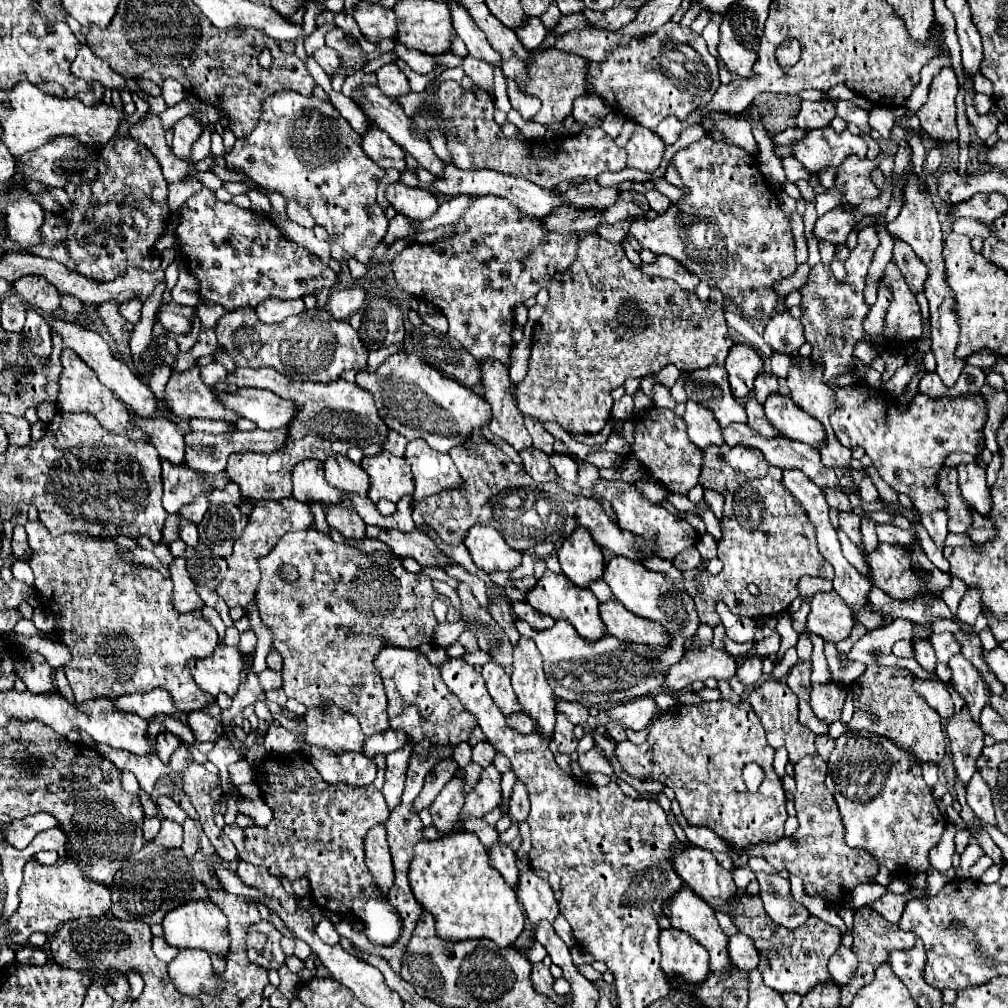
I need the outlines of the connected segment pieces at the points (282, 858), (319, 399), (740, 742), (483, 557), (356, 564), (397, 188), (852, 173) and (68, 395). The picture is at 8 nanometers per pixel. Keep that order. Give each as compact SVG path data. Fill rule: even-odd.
M299 753L267 755L253 775L257 777L257 785L265 781L263 787L267 791L263 799L275 817L267 827L240 827L235 823L223 827L239 857L251 865L267 867L277 879L287 877L293 881L301 875L309 877L313 903L317 907L337 915L353 915L361 919L373 943L393 945L401 937L401 919L375 887L363 861L367 831L371 825L385 823L389 817L383 793L373 785L329 785ZM371 917L375 917L375 923L369 921Z
M237 367L235 373L227 375L225 383L217 383L219 392L234 393L241 387L269 389L283 399L293 399L297 403L297 417L287 427L287 441L283 447L271 453L257 453L257 451L241 451L229 455L227 473L229 479L239 485L241 497L245 499L239 509L243 515L249 515L255 507L255 499L283 499L289 497L293 491L291 475L299 461L317 459L325 461L329 455L345 455L349 447L365 449L367 445L383 447L387 441L389 427L381 419L373 395L369 391L357 387L355 383L347 383L337 379L333 383L313 383L313 381L293 381L271 367L251 369L251 367Z
M703 701L701 705L675 705L667 711L663 711L649 727L647 739L641 745L627 741L617 743L615 757L619 765L635 779L649 779L649 781L661 781L663 785L671 787L677 795L677 801L681 805L681 811L685 819L691 825L703 825L715 831L719 837L723 837L727 843L731 843L735 849L745 849L747 845L761 843L761 841L777 841L783 837L783 823L787 819L785 811L785 793L781 787L781 779L777 779L773 771L773 747L769 747L765 739L765 729L761 727L761 721L757 719L755 711L749 707L747 701L741 703L741 707L731 705L729 701ZM745 763L757 763L763 767L765 777L771 783L761 783L757 793L749 793L739 769Z
M471 527L463 543L469 549L475 565L487 573L513 571L521 565L521 553L511 549L501 533L493 531L493 527Z
M317 529L283 535L273 551L259 559L259 567L261 583L257 587L257 607L263 623L275 633L273 647L283 655L281 673L285 695L297 699L305 707L329 707L329 703L333 703L341 711L355 715L367 737L387 731L389 727L383 683L373 667L373 657L381 647L385 647L385 639L391 645L407 645L411 649L421 645L421 641L431 641L433 627L437 625L431 609L435 599L447 603L449 623L461 619L461 613L451 605L451 601L431 587L431 579L423 571L409 573L393 551L351 551L351 547L345 549L343 543L335 543L329 535L323 535ZM281 565L293 565L297 569L299 577L295 583L287 583L279 577Z
M401 181L387 187L387 199L391 207L405 215L411 221L425 221L435 215L439 201L429 189L421 187L407 187Z
M851 155L839 165L835 185L843 189L847 203L859 205L863 199L877 199L881 195L879 187L875 187L871 177L871 171L877 167L879 167L877 159L875 161L857 159L857 155Z
M63 351L61 355L63 361L63 373L59 377L59 399L57 399L57 407L61 411L67 413L91 413L101 427L105 427L109 433L129 433L129 421L131 421L131 411L127 409L127 405L115 397L113 391L109 391L107 387L103 387L95 375L95 371L81 361L81 357L73 351Z

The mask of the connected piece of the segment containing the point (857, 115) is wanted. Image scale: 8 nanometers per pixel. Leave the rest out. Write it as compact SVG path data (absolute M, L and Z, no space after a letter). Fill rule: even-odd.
M835 101L835 107L837 107L837 117L841 117L843 121L847 123L855 123L863 135L869 135L871 133L871 127L867 123L867 111L849 103L849 101Z

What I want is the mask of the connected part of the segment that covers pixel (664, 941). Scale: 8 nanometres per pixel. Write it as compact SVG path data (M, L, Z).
M677 929L661 931L661 969L673 981L701 985L709 975L709 953L689 935Z

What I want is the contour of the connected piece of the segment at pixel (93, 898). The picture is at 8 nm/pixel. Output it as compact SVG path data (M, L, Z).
M63 859L53 867L41 865L37 861L29 861L25 865L23 885L19 889L19 909L11 915L7 923L9 937L15 943L27 943L29 935L35 931L49 933L55 931L57 925L63 921L105 915L111 905L113 903L111 903L109 889L87 879L71 859Z

